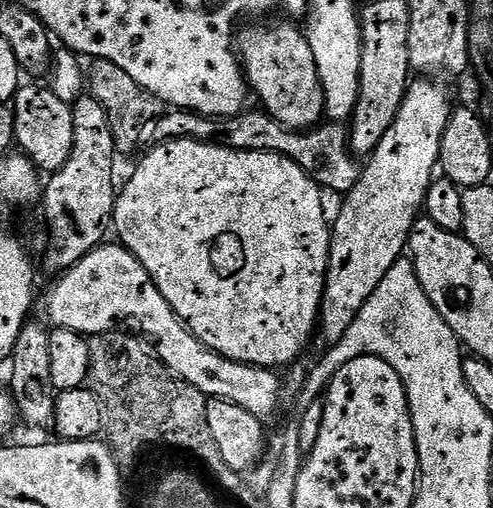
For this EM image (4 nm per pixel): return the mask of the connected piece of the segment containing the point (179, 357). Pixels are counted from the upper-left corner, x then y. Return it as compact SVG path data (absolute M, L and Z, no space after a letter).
M106 242L100 248L93 248L58 280L61 281L51 285L45 296L44 319L53 328L66 328L88 338L124 329L125 320L133 320L134 326L141 328L137 329L140 335L148 338L156 348L157 357L204 396L235 402L235 406L243 406L243 410L255 414L255 418L263 422L269 422L280 410L281 380L277 377L280 375L271 368L256 368L254 364L228 360L203 346L177 317L175 310L167 306L167 298L159 294L159 286L155 286L151 274L143 270L143 262L120 243Z

